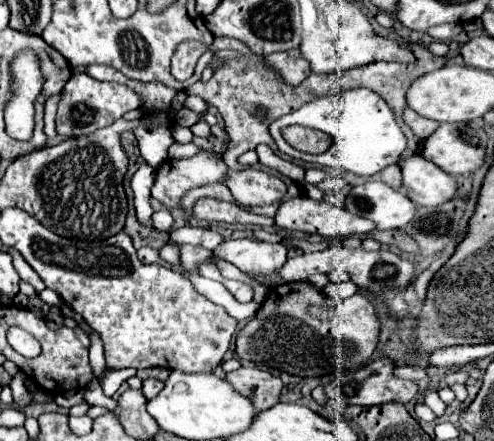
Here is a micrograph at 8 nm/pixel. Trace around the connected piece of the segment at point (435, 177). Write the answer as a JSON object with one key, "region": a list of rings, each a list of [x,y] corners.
{"region":[[[421,155],[399,157],[397,165],[403,175],[403,191],[415,205],[441,205],[455,195],[455,177],[441,171]]]}

